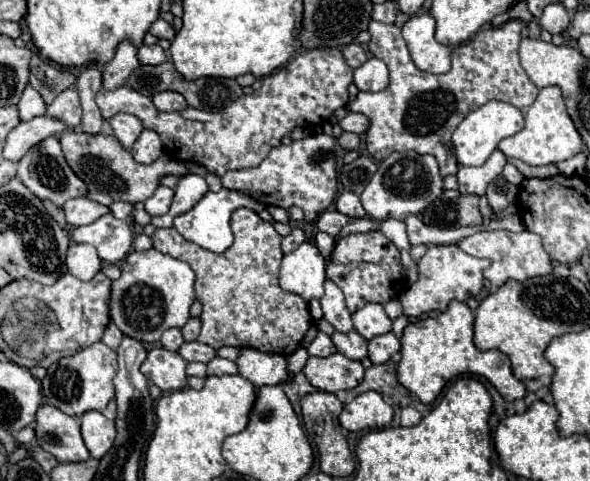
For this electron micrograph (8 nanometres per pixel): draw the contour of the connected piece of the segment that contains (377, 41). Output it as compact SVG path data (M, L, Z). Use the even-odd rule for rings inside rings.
M509 19L501 27L481 29L471 41L457 45L451 51L453 67L445 75L425 73L415 67L409 57L405 39L397 25L369 23L369 51L389 65L391 83L385 91L363 93L349 103L352 112L363 113L369 117L371 127L365 133L367 151L373 159L381 161L395 151L417 151L421 155L431 153L437 157L441 175L455 175L459 169L451 135L467 113L479 109L489 99L499 99L513 103L515 107L527 109L539 95L539 87L531 83L525 69L519 63L519 41L521 41L521 21ZM489 61L489 63L483 63Z

